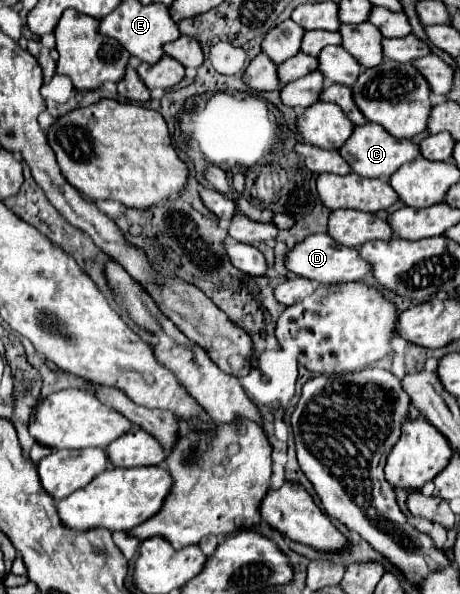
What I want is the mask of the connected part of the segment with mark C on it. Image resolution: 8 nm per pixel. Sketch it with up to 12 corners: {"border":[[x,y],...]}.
{"border":[[378,123],[356,127],[340,147],[354,173],[388,181],[420,157]]}

